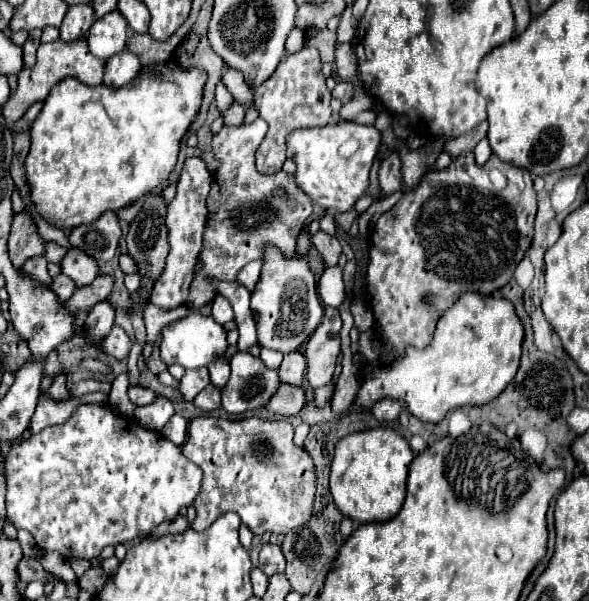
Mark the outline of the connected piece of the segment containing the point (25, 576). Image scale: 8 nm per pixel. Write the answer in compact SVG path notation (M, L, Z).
M21 558L17 564L17 574L23 584L29 584L33 580L45 582L45 578L47 578L47 570L43 570L43 566L35 558Z

